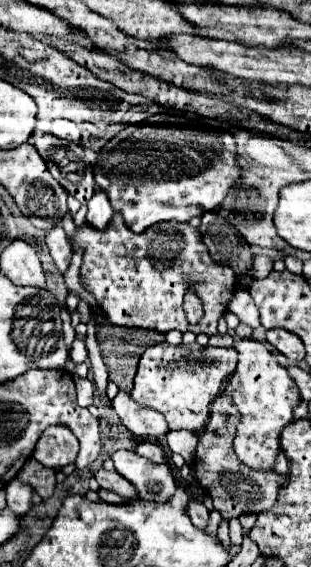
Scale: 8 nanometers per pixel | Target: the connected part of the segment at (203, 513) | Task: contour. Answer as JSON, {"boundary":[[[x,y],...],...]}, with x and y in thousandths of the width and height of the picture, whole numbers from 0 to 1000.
{"boundary":[[[611,884],[605,887],[605,901],[611,901],[611,915],[637,933],[662,933],[669,915],[675,915],[675,901],[643,887],[643,884]]]}

